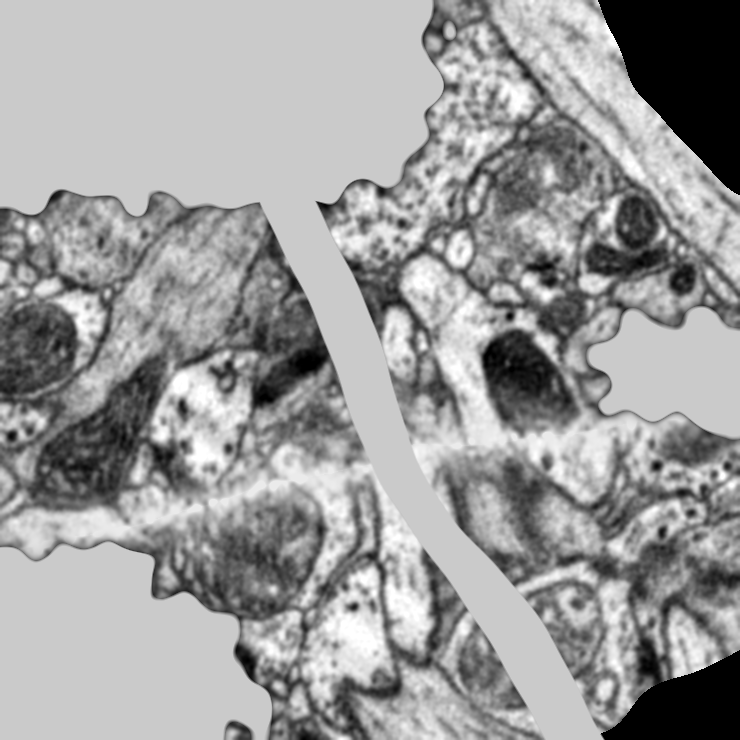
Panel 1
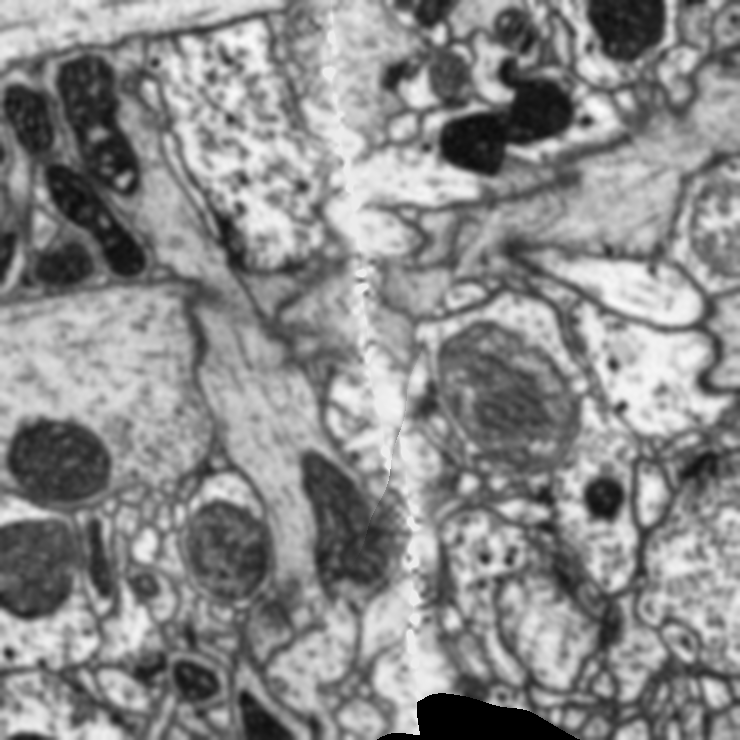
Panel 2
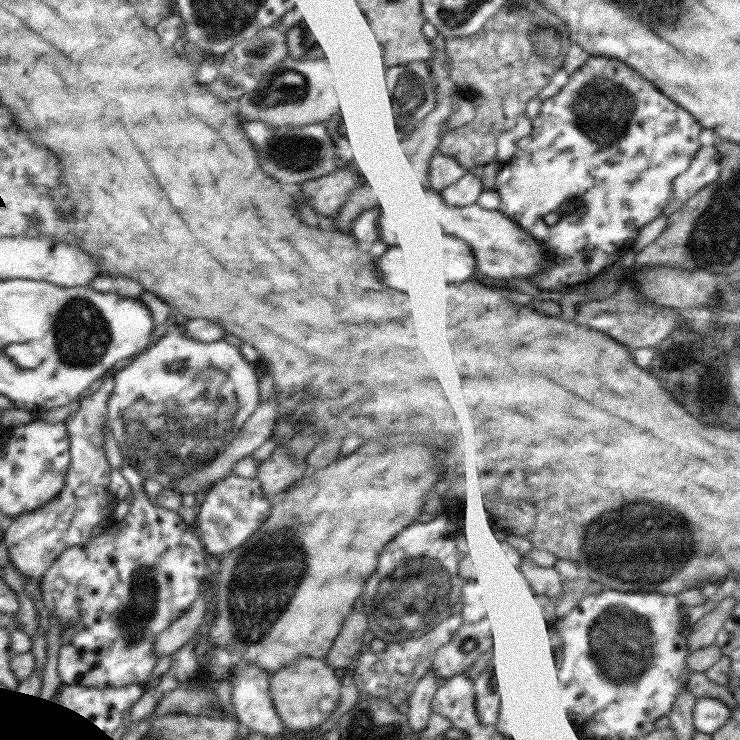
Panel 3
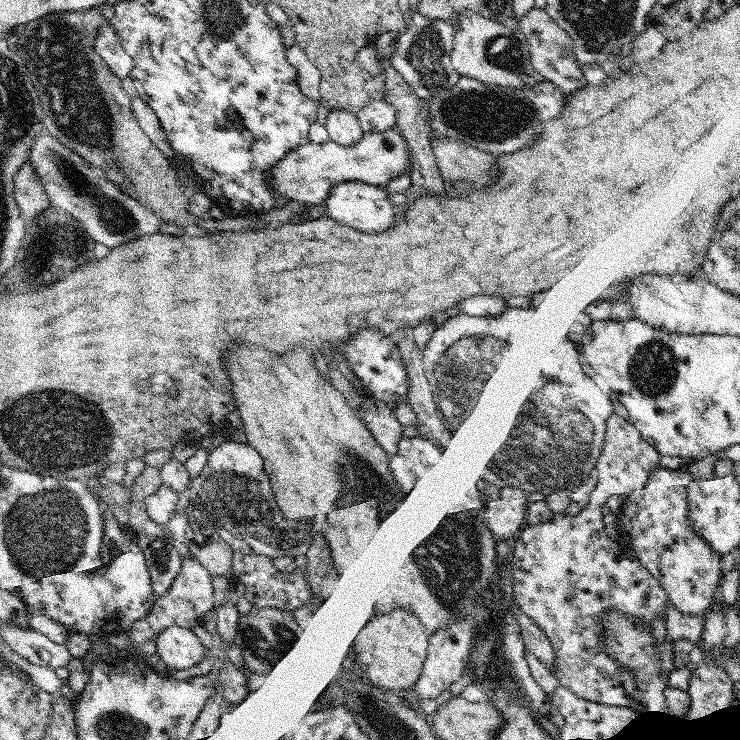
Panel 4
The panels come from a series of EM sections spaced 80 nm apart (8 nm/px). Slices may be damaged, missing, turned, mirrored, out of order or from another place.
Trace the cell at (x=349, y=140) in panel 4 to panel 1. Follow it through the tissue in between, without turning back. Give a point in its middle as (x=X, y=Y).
(x=459, y=256)

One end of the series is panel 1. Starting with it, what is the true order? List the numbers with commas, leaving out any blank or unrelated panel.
1, 2, 4, 3

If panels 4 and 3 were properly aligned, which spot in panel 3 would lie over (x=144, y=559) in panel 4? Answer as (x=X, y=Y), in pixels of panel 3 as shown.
(x=564, y=664)

